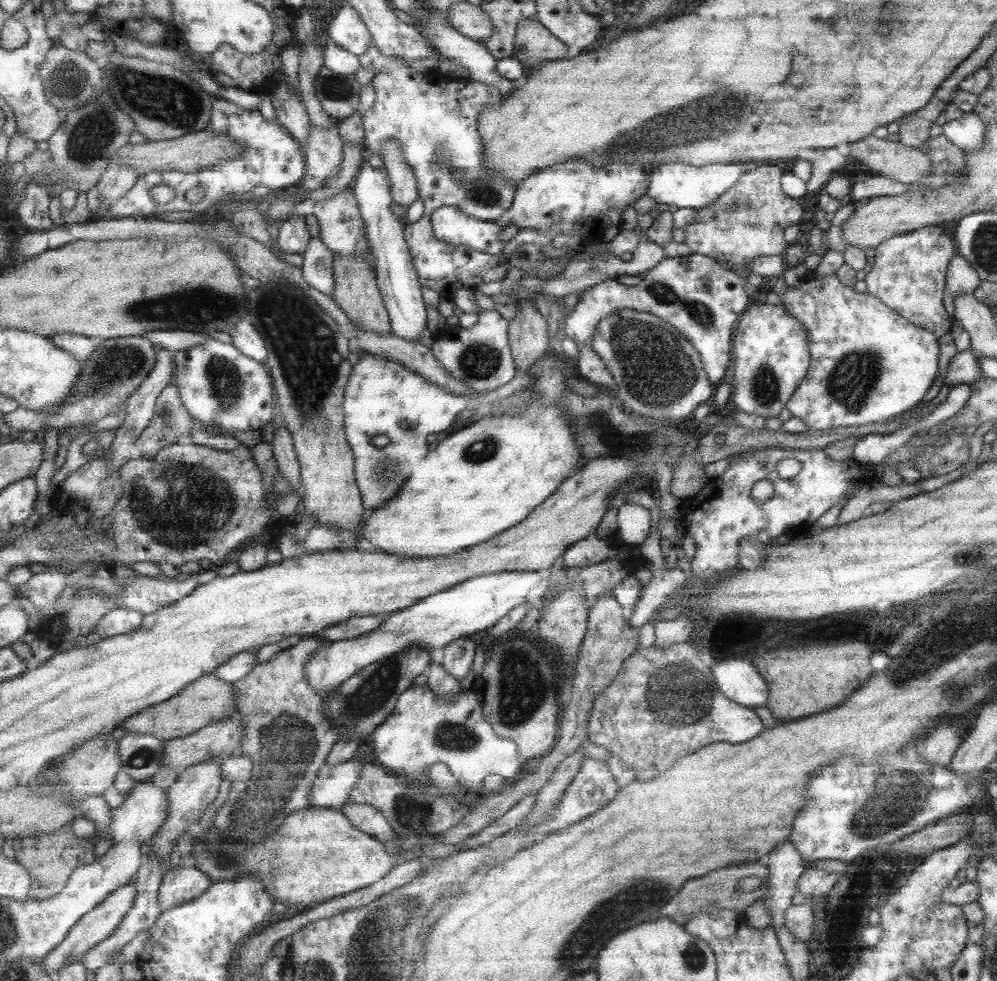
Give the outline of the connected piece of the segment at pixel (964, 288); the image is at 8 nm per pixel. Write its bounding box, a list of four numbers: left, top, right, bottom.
[944,254,980,297]

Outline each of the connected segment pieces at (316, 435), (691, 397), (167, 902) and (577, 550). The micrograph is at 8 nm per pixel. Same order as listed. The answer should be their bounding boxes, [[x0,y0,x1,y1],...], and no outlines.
[[247,282,378,552],[592,308,713,422],[159,861,214,911],[562,533,614,567]]

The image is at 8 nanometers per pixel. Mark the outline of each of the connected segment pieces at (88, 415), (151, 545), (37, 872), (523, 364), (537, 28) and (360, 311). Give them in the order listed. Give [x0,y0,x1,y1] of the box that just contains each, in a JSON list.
[[3,336,158,432],[103,442,273,567],[13,825,96,900],[510,300,550,374],[514,18,570,68],[332,256,391,334]]

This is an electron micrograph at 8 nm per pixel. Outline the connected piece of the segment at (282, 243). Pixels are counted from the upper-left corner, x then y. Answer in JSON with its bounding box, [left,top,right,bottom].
[278,215,311,255]

